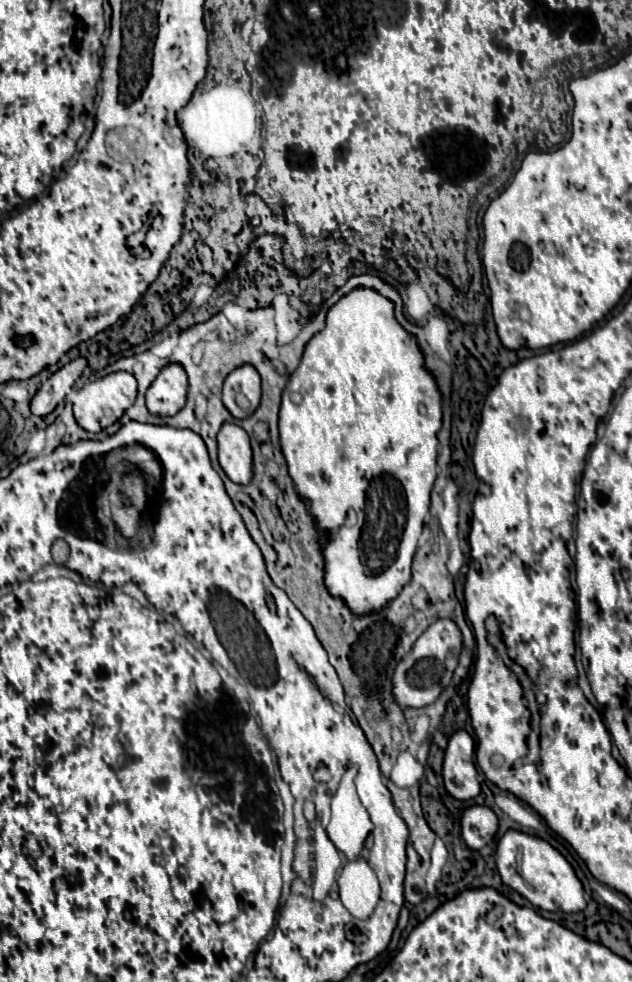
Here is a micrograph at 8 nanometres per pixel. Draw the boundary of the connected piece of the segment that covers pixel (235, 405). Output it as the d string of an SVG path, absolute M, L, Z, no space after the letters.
M244 364L226 376L222 402L234 418L248 418L258 408L260 374L252 364Z

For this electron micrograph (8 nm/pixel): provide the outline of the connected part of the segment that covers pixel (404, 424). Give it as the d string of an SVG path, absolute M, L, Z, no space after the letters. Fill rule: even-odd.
M354 288L350 294L340 298L334 306L330 306L326 314L326 326L316 336L312 336L312 340L306 344L300 364L290 374L286 390L282 392L278 428L280 428L282 452L286 456L288 470L294 480L296 492L308 502L310 512L318 518L320 538L324 538L324 532L326 532L326 552L324 552L326 554L326 578L324 580L326 580L328 592L336 598L342 598L356 614L366 614L370 610L378 610L386 606L386 602L396 598L398 592L410 580L410 564L418 548L418 538L424 528L424 516L428 514L428 506L430 506L430 492L438 476L436 472L436 460L438 460L436 434L442 428L442 392L440 392L438 380L426 368L426 360L418 346L416 336L404 330L402 324L394 318L392 300L388 300L386 296L378 294L372 288Z

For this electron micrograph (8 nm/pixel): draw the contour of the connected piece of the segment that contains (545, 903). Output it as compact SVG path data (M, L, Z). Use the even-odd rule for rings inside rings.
M508 830L500 838L496 848L496 868L500 872L502 882L516 890L520 896L524 896L534 908L548 912L580 912L586 908L584 888L576 878L572 866L558 850L554 850L548 842L544 842L538 836Z

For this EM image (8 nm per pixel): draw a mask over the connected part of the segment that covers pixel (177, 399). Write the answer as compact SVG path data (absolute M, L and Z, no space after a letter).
M168 364L160 370L156 380L146 392L146 406L156 416L172 416L186 402L188 376L182 364Z

